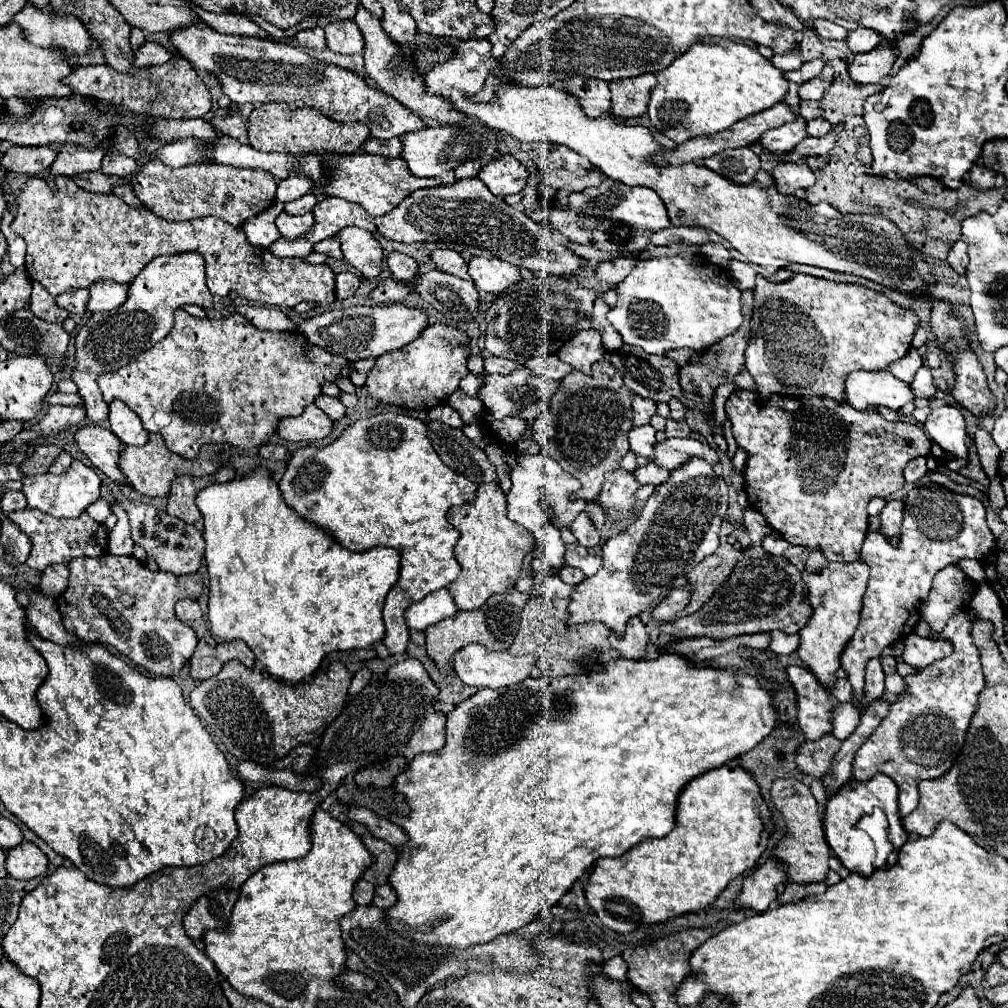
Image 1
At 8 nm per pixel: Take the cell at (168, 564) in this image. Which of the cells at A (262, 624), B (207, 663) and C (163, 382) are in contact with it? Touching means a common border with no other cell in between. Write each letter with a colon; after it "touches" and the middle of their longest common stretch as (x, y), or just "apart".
A: touches (205, 544)
B: apart
C: apart

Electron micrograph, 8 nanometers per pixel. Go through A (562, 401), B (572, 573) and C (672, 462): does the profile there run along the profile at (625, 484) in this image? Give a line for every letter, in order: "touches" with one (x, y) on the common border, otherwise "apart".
A: touches (603, 480)
B: apart
C: apart

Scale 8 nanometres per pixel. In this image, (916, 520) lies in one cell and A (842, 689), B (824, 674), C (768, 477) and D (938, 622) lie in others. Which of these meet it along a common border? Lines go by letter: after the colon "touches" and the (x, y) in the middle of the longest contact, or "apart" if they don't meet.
A: touches (852, 688)
B: touches (860, 611)
C: touches (862, 545)
D: touches (931, 586)

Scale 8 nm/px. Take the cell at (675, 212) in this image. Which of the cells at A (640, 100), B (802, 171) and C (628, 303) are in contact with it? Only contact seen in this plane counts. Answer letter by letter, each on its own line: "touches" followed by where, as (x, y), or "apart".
A: touches (614, 117)
B: touches (781, 192)
C: apart

